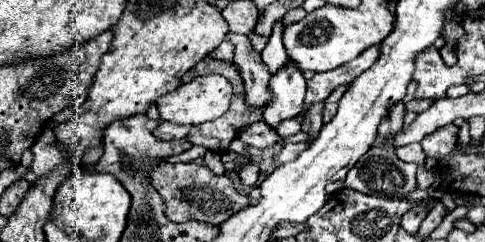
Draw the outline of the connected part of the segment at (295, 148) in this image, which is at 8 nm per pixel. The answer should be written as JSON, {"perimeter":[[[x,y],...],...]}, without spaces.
{"perimeter":[[[285,143],[285,147],[275,155],[275,165],[283,165],[289,163],[291,159],[297,159],[297,155],[305,149],[307,145],[299,145],[299,143]]]}

